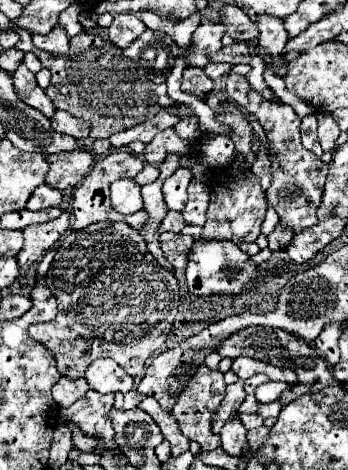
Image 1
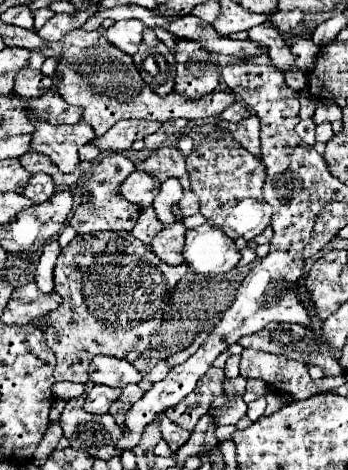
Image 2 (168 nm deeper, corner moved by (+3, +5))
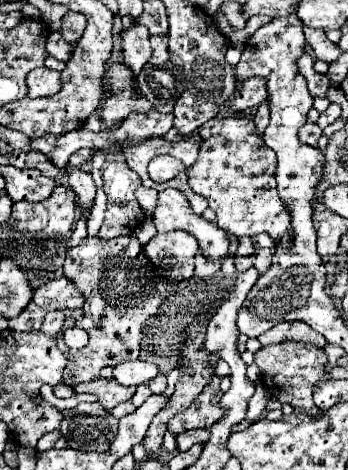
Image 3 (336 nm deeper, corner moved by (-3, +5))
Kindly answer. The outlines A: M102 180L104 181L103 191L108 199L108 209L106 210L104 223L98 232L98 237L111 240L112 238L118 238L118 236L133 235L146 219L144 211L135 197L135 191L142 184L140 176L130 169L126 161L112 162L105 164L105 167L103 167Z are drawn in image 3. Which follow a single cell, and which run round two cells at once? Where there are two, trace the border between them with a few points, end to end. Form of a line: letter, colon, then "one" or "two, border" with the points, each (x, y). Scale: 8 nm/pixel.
A: one

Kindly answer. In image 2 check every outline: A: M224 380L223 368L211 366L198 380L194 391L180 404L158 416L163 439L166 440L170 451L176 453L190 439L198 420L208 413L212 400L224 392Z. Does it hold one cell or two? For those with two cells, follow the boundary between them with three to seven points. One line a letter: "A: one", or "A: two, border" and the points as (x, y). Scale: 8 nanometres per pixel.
A: two, border (164, 413), (171, 421), (190, 432)

